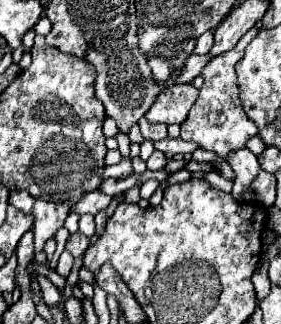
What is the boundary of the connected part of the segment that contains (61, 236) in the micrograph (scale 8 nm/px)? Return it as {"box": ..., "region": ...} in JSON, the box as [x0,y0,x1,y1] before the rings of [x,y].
{"box":[48,227,70,270],"region":[[[64,227],[59,229],[56,232],[56,234],[54,236],[54,238],[56,240],[56,250],[55,250],[55,253],[53,255],[53,259],[48,266],[50,269],[52,269],[52,270],[56,269],[58,259],[59,259],[61,253],[65,249],[65,244],[66,244],[66,241],[67,241],[69,236],[70,236],[70,232]]]}

